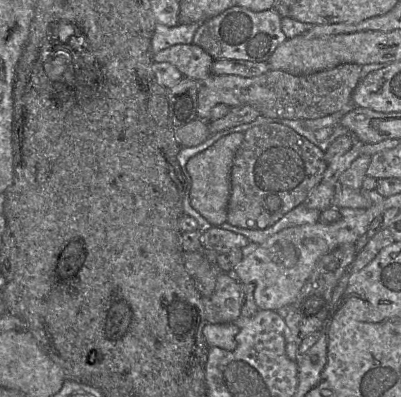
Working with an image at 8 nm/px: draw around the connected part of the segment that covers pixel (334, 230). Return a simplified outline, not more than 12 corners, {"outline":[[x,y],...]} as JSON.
{"outline":[[384,211],[284,229],[233,272],[259,310],[295,301],[317,262]]}

